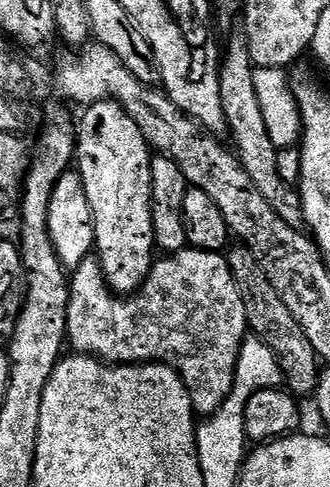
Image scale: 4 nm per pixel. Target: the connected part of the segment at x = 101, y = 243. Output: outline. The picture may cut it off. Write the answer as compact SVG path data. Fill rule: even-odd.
M100 100L96 104L89 104L83 109L83 112L84 117L80 120L80 128L78 127L74 160L77 165L80 163L78 171L82 182L86 186L86 198L90 198L90 210L94 214L94 230L96 231L95 251L98 253L100 271L103 272L104 281L108 283L109 288L113 292L117 294L135 294L143 286L144 279L148 277L148 272L154 263L154 255L152 256L152 252L154 253L154 241L152 239L152 183L150 182L150 166L152 165L153 153L148 147L138 122L134 122L134 118L130 118L130 114L126 114L124 107L116 103L115 100Z

